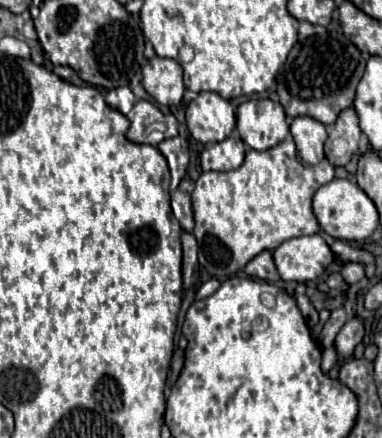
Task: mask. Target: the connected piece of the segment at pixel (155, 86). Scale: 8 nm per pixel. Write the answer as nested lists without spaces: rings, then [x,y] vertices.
[[[153,57],[145,62],[142,84],[159,105],[179,105],[185,93],[181,65],[163,57]]]

